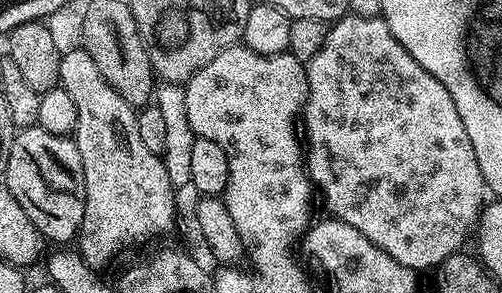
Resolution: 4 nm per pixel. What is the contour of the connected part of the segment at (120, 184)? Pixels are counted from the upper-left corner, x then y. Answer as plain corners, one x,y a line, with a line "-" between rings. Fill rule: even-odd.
81,46
71,50
71,52
62,54
62,61
60,62
60,74
58,75
61,88
72,98
72,103
76,106
76,118
78,125
74,127
72,139
77,144
80,150
80,158
84,166
84,190
86,197
84,198
84,218
82,225
78,228
78,235
76,237
77,251
84,258
84,262
88,267
95,270
102,270
109,260
114,260
121,254
125,248
130,248
133,244
146,244
149,240
154,240
157,236
166,236
174,228
174,195
176,189
173,182
168,178
168,170
164,166
161,155
152,150
148,150
148,146
144,146
144,141
140,139
140,130
138,129
138,112
132,105
124,98
120,98
120,94
116,94
116,90
112,90
112,86
108,86
104,82
102,75
96,70
96,64
92,62
92,58
88,58
88,54

